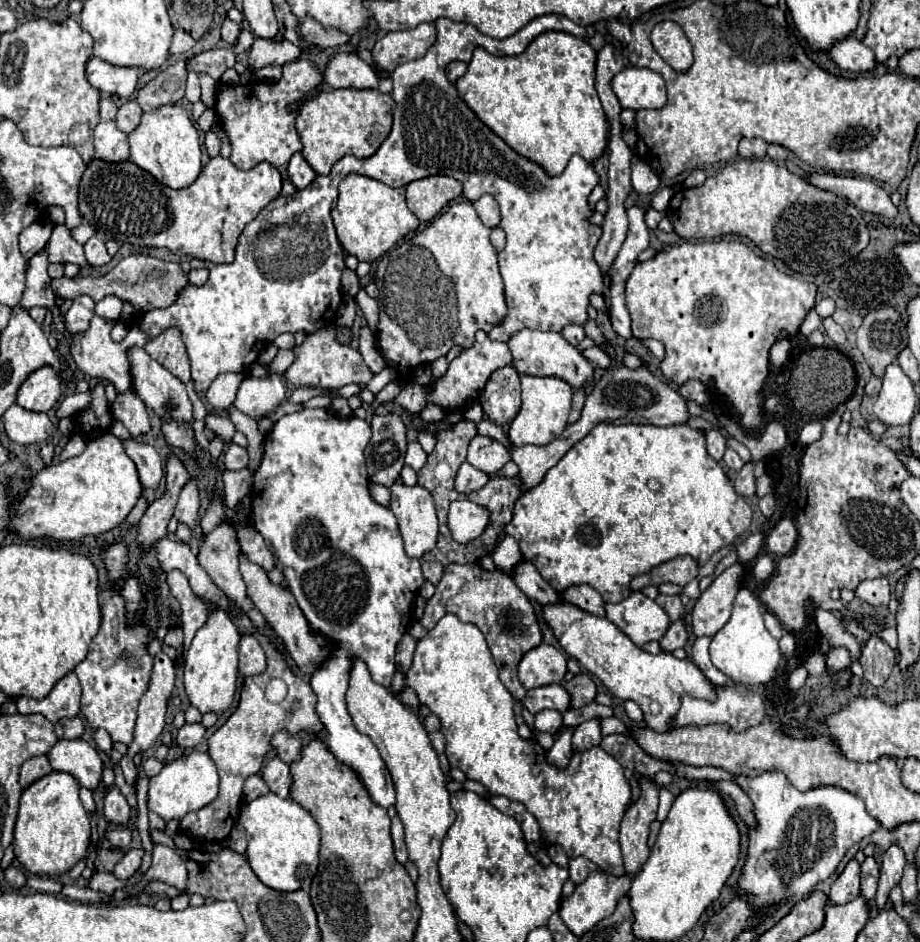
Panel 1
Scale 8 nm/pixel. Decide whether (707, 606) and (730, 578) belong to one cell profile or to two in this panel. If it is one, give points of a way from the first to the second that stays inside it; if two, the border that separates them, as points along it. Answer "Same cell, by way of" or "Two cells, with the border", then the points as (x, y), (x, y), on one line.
Same cell, by way of (714, 595)

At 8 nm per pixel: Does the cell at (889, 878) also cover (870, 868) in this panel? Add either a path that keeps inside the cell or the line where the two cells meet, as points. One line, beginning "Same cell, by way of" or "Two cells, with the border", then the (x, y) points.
Two cells, with the border (874, 911), (874, 900), (876, 897), (881, 872), (880, 862)

